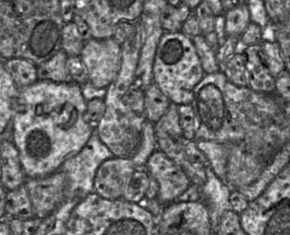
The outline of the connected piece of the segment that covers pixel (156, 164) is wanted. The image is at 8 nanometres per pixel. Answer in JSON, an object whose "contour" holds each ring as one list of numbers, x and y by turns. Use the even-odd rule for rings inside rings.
{"contour":[[159,149,151,154,144,168,158,182,157,200,162,206,175,202,191,185,184,170]]}

